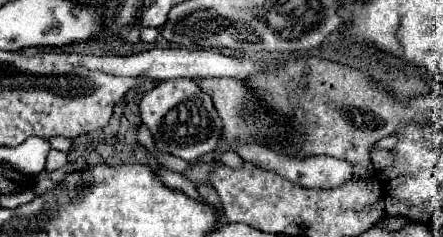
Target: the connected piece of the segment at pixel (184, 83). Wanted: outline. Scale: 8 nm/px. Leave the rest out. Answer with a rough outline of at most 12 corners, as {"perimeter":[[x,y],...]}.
{"perimeter":[[195,80],[159,82],[139,114],[157,152],[215,152],[221,116]]}

